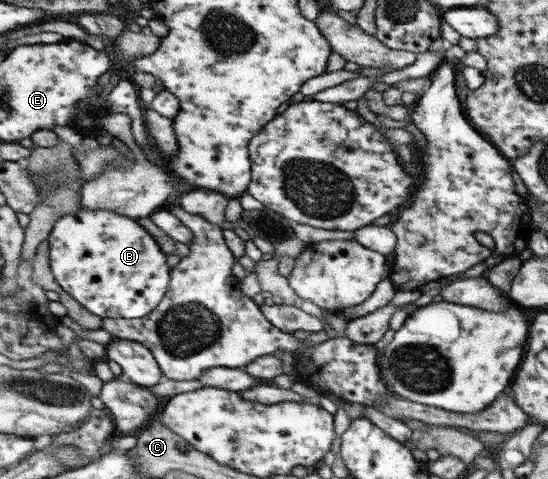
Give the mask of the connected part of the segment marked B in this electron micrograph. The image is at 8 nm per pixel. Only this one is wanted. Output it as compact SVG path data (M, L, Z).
M78 210L62 215L52 225L48 242L48 266L56 284L80 306L100 319L140 319L154 310L166 294L169 268L156 241L135 221L107 210Z

